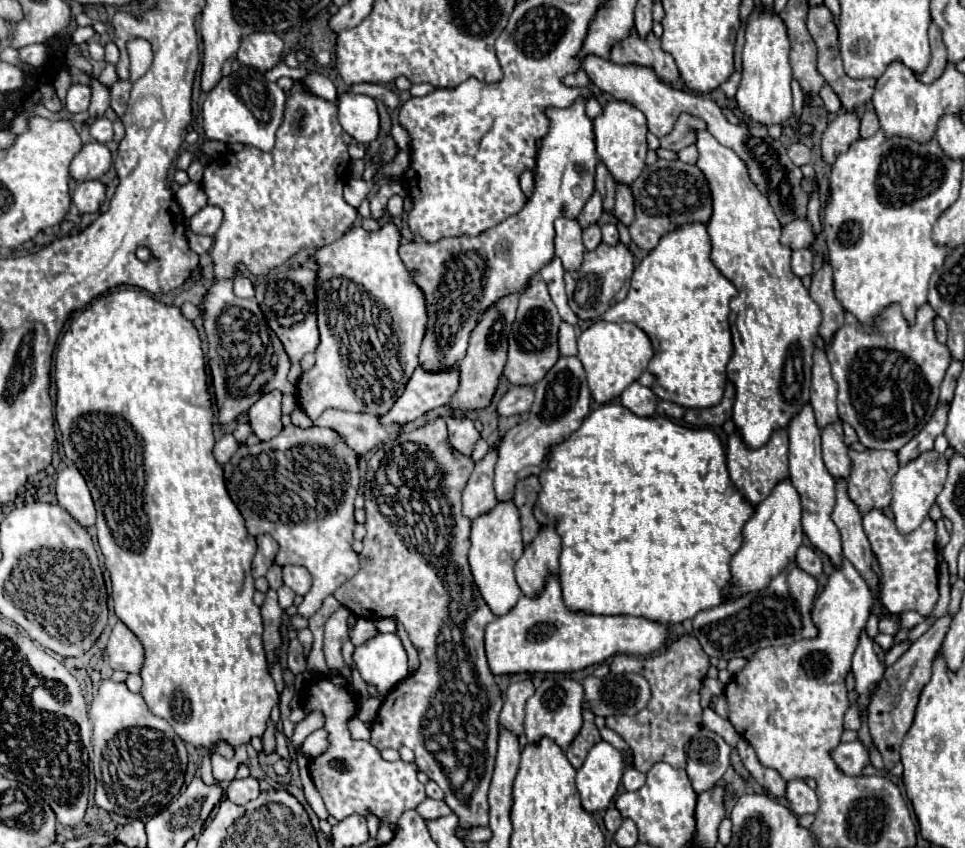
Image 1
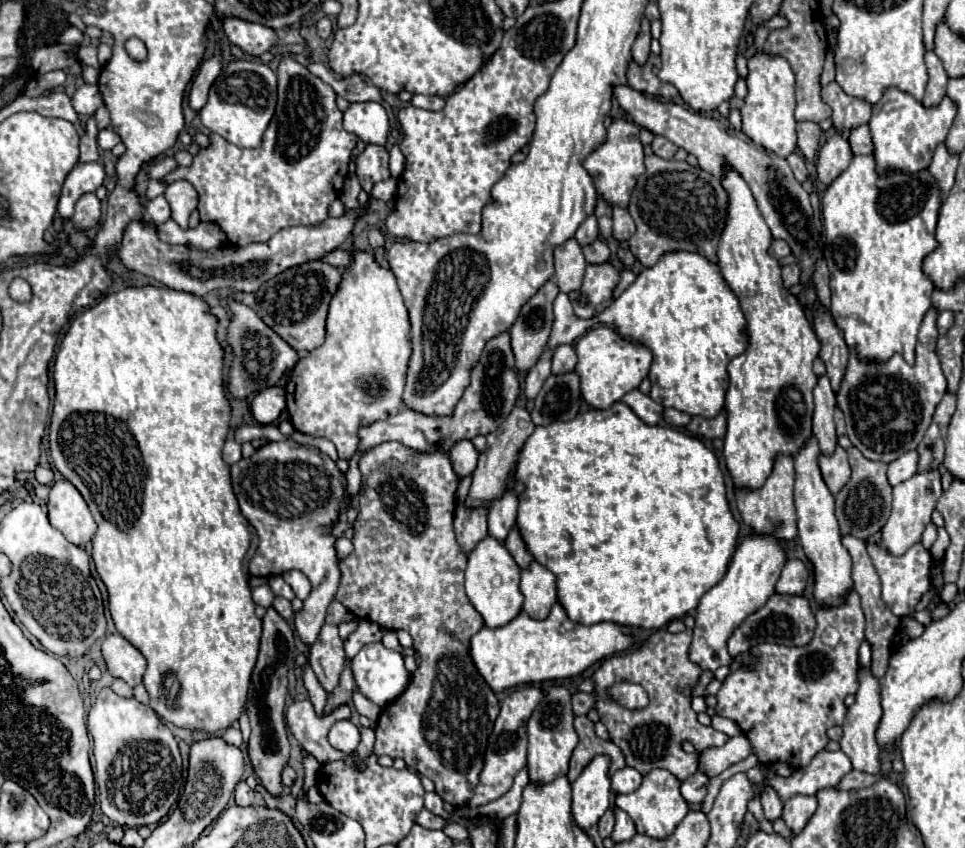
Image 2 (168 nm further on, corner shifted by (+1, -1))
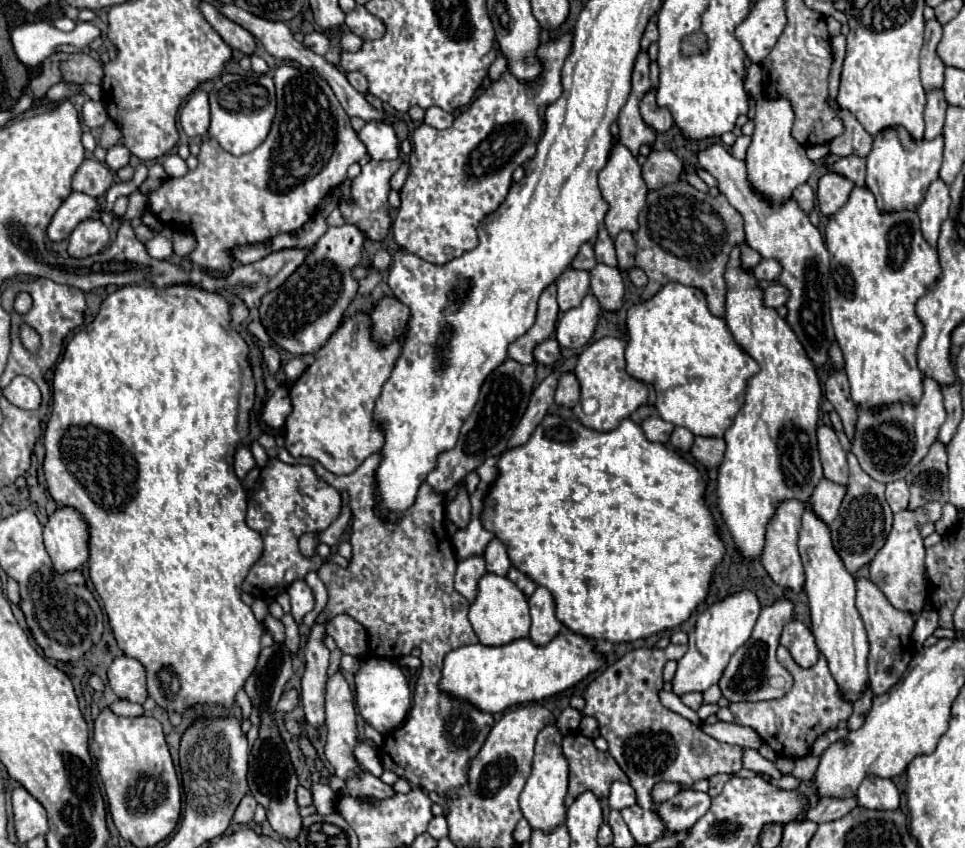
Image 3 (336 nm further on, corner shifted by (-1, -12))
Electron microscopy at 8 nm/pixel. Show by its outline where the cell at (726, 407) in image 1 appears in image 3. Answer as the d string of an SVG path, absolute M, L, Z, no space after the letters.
M696 437L694 445L690 449L692 457L700 463L704 463L708 469L720 465L726 451L726 443L722 437Z

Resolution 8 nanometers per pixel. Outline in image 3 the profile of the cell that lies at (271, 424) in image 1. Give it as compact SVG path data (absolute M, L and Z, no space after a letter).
M284 387L276 389L272 393L272 397L266 401L264 409L262 409L262 415L260 419L272 427L272 429L280 429L286 421L286 417L290 415L292 411L292 405L290 405L290 397L288 397L288 391Z

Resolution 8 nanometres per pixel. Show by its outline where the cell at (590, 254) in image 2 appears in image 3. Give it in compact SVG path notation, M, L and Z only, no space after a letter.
M598 263L590 271L590 291L598 297L602 309L606 311L620 309L624 295L624 279L620 269Z

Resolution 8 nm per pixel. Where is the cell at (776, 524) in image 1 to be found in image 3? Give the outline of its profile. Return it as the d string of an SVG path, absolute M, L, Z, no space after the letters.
M740 589L702 611L694 629L688 633L688 651L678 661L678 669L672 681L674 693L682 695L688 691L706 691L710 685L718 683L734 651L750 639L760 611L762 607L754 589Z

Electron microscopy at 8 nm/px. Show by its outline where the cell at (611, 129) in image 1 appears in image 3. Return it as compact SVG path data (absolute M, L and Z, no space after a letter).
M616 143L612 147L612 153L610 153L606 167L598 173L598 187L600 187L604 201L608 203L608 211L604 217L604 225L606 225L608 233L612 237L616 237L620 231L632 231L634 233L638 229L638 213L644 207L648 187L642 179L642 171L640 171L636 157L632 155L632 151L628 147L624 147L620 143Z

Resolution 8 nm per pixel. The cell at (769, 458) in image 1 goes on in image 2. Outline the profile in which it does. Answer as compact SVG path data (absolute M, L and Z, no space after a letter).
M790 456L776 458L774 472L766 480L760 490L738 490L736 504L742 514L742 520L756 532L756 534L772 534L778 540L792 542L798 536L796 530L796 514L792 502L792 488L794 488L794 464Z

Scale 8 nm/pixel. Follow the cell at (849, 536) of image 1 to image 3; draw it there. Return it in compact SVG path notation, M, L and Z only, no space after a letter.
M864 577L856 579L856 607L868 631L868 645L870 645L868 681L870 681L872 693L882 695L900 681L900 677L908 667L908 661L912 655L910 633L914 629L914 617L910 613L894 609L890 601L884 597L884 593L870 579L864 579Z

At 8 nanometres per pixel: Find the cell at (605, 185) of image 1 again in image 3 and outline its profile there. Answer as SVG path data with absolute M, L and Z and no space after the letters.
M600 227L598 229L598 237L594 241L594 251L596 251L596 259L600 263L606 263L606 265L612 265L616 267L618 261L616 261L616 251L614 251L614 241L612 237L608 235L606 227Z

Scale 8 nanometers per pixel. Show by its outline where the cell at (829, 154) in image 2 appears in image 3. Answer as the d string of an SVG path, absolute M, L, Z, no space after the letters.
M824 173L818 181L818 207L824 215L834 215L850 197L852 191L852 181L848 177L840 177L840 173Z

